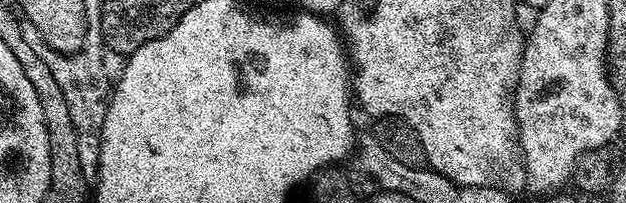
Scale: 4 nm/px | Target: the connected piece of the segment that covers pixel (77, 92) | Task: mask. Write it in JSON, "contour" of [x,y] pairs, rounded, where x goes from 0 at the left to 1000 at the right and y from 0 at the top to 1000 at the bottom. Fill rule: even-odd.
{"contour":[[[35,99],[34,148],[38,202],[62,266],[62,291],[69,291],[69,310],[75,310],[81,369],[88,369],[88,409],[94,409],[96,438],[101,443],[101,488],[107,488],[107,527],[113,547],[113,606],[120,606],[123,631],[126,823],[136,877],[153,877],[161,739],[161,631],[165,586],[171,567],[177,473],[177,404],[165,350],[165,291],[161,286],[165,187],[160,158],[149,153],[141,167],[136,236],[129,256],[96,261],[73,212],[69,172],[62,172],[62,133],[56,133],[48,103]]]}

